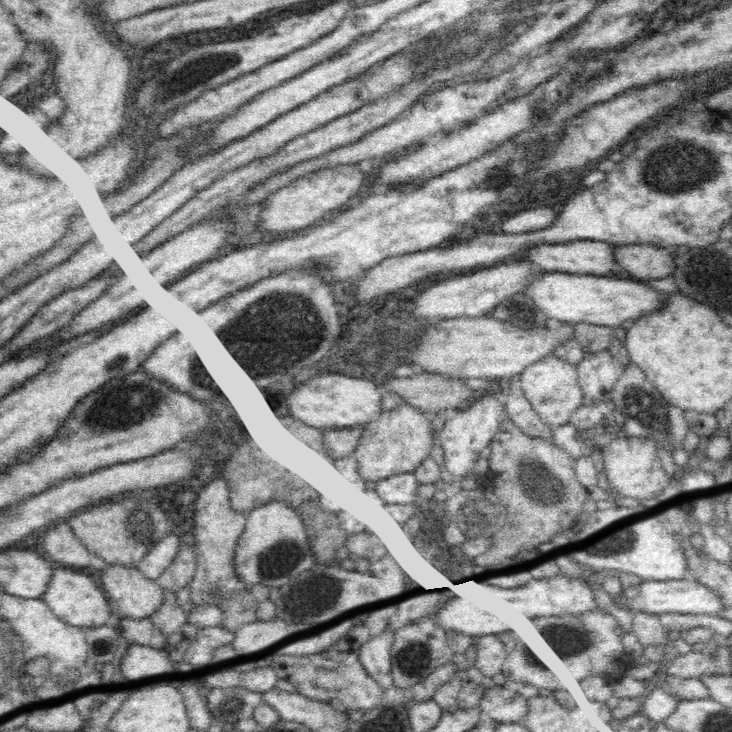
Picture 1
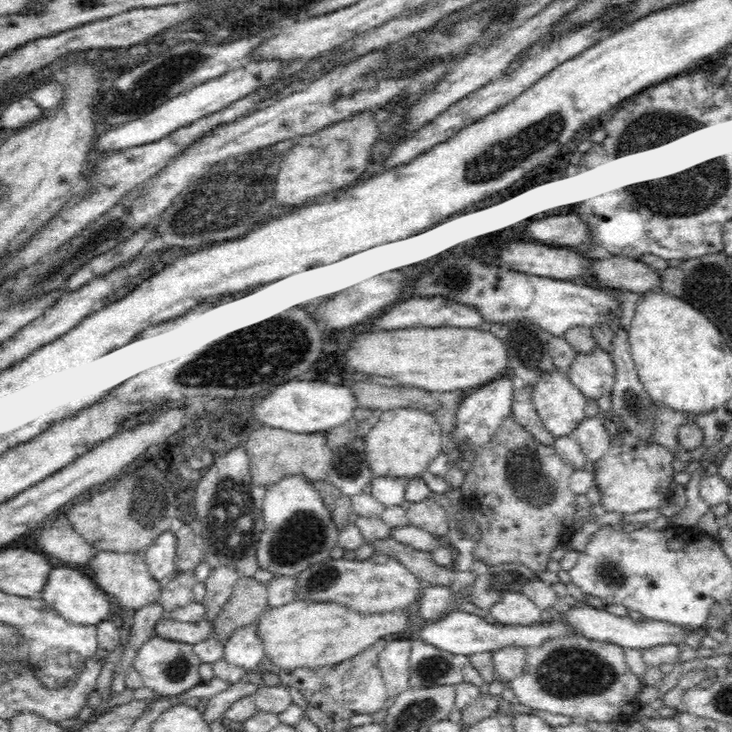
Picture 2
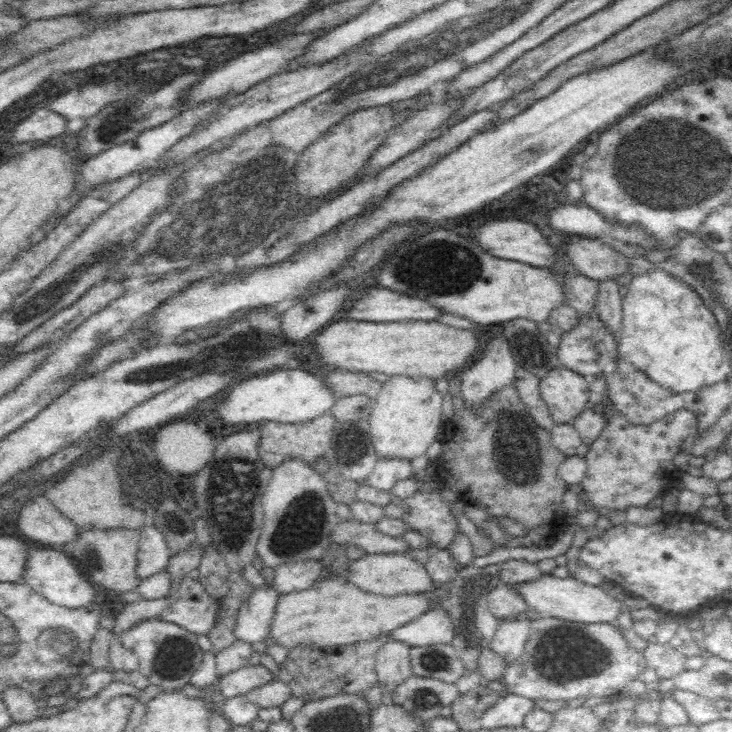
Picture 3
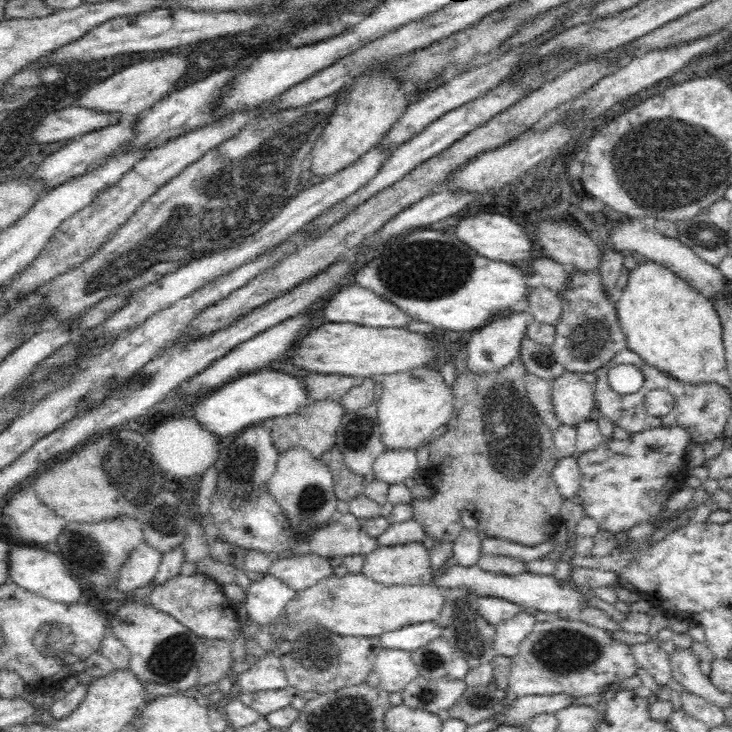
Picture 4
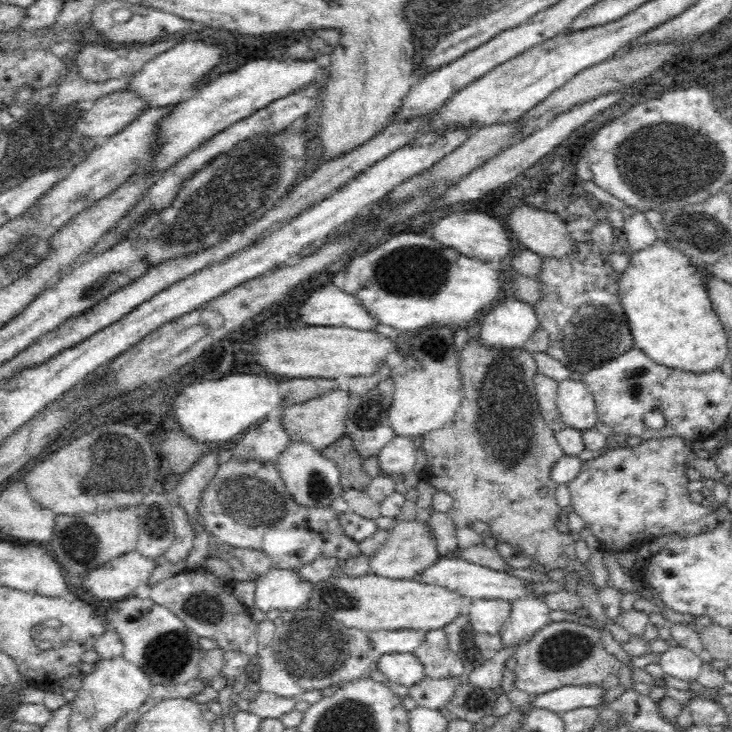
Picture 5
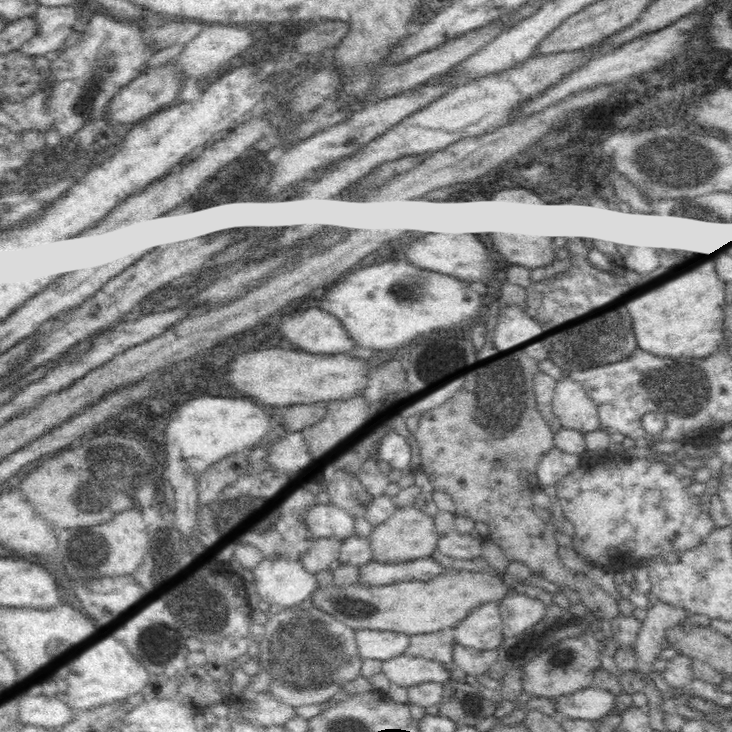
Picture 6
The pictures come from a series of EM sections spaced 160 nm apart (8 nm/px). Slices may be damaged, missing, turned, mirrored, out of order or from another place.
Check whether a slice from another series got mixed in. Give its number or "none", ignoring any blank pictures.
none

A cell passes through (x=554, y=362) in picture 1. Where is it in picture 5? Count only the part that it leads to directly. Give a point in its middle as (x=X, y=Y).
(x=575, y=403)

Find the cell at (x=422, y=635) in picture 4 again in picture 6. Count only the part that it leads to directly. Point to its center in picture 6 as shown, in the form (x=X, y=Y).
(x=384, y=646)

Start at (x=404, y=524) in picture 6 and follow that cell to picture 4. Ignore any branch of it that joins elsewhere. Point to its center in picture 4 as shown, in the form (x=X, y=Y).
(x=399, y=565)

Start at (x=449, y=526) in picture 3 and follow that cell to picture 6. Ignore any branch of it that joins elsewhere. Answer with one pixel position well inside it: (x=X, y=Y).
(x=483, y=447)

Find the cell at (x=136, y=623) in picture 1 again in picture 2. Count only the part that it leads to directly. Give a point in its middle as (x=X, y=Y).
(x=195, y=632)

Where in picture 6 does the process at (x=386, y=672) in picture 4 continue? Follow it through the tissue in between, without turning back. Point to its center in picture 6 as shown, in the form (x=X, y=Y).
(x=403, y=671)

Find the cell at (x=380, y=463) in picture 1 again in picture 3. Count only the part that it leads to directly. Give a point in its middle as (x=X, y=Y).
(x=407, y=418)

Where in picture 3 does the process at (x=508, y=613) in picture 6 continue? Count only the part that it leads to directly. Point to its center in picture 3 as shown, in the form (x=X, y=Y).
(x=510, y=640)

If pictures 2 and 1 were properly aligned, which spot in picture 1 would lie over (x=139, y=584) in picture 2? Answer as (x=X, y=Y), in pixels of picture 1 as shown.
(x=131, y=590)

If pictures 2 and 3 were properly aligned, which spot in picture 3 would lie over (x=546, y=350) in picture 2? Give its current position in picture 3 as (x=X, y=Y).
(x=541, y=338)

